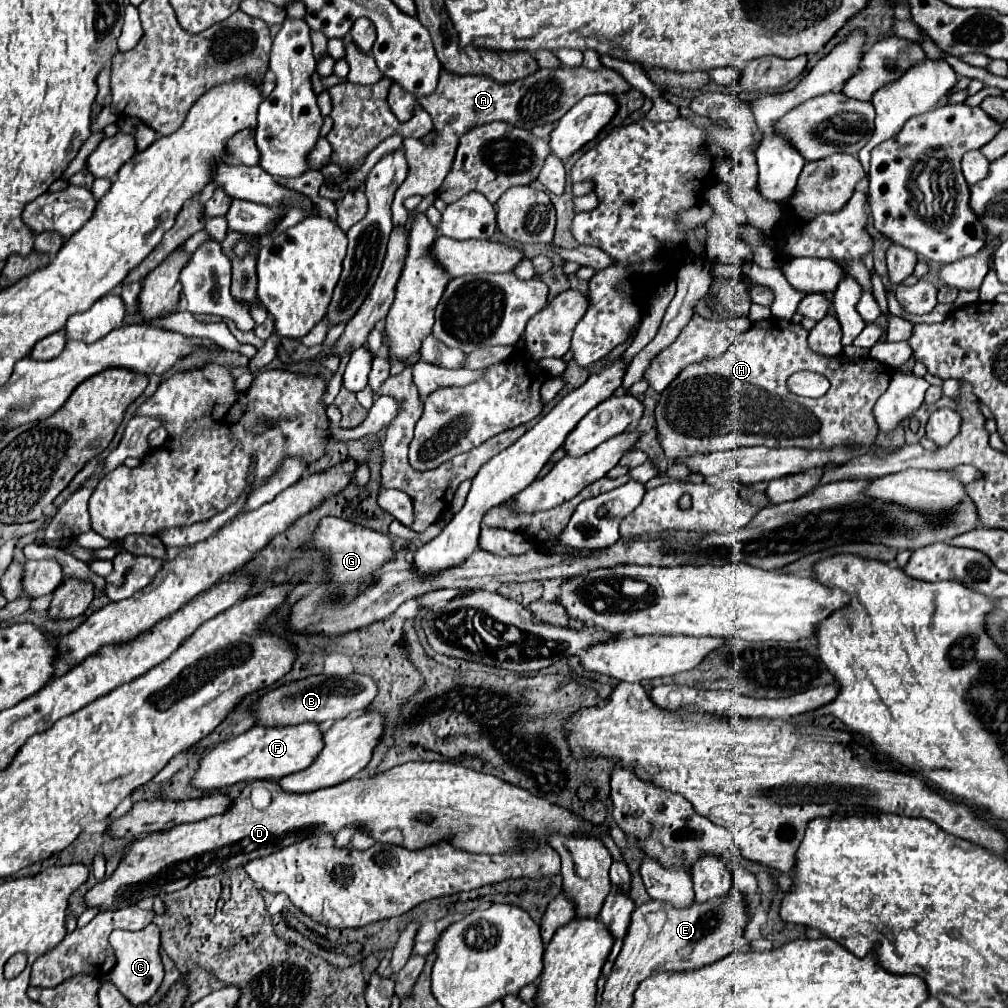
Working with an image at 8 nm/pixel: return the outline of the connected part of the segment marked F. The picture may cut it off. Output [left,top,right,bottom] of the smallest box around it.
[191,722,323,790]

